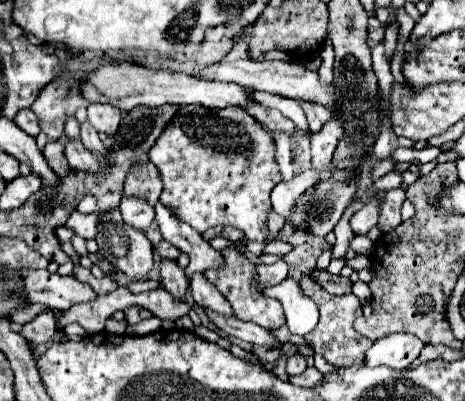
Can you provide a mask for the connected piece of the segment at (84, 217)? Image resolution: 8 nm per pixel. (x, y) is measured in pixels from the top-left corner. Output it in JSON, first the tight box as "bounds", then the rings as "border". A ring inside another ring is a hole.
{"bounds":[67,212,99,240],"border":[[[73,212],[67,220],[67,228],[71,228],[75,234],[91,240],[97,234],[97,224],[99,224],[99,214],[81,214]]]}

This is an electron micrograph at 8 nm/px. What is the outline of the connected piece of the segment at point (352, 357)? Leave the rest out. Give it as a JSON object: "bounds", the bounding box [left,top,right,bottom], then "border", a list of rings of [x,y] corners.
{"bounds":[301,276,371,366],"border":[[[309,276],[301,278],[301,288],[303,292],[319,306],[321,310],[321,318],[319,324],[315,326],[313,332],[309,332],[305,336],[305,340],[309,340],[313,344],[315,354],[325,356],[325,360],[333,366],[361,366],[365,362],[365,350],[371,346],[371,340],[367,340],[365,336],[357,334],[353,328],[353,320],[357,318],[357,314],[361,314],[361,302],[357,300],[355,294],[345,294],[345,296],[333,296],[327,290],[323,290],[315,280],[311,280]]]}

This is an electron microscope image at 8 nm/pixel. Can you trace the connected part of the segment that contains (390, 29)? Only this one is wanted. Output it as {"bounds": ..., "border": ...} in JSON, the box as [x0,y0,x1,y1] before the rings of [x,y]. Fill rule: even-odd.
{"bounds":[384,20,400,62],"border":[[[397,20],[392,21],[385,30],[384,34],[384,48],[385,48],[385,58],[389,62],[392,54],[396,48],[396,43],[398,40],[400,24]]]}

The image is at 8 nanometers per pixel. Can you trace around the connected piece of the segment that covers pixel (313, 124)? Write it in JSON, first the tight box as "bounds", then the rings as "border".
{"bounds":[301,102,333,132],"border":[[[303,102],[301,106],[303,106],[303,110],[305,110],[305,116],[307,116],[307,122],[309,122],[309,130],[311,130],[311,132],[321,130],[321,126],[333,118],[333,114],[327,112],[327,108],[323,108],[323,106],[319,106],[319,104]]]}

